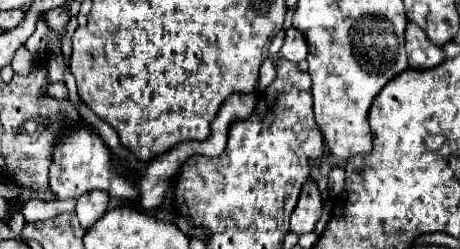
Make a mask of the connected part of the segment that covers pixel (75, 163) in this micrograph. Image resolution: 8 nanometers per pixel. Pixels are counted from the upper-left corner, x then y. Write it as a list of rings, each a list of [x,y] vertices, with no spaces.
[[[86,127],[74,129],[70,135],[62,137],[58,147],[54,149],[54,163],[50,165],[50,189],[58,195],[58,199],[78,199],[82,193],[88,193],[92,189],[104,189],[110,193],[110,197],[138,201],[138,189],[126,179],[124,173],[110,165],[106,143]]]

